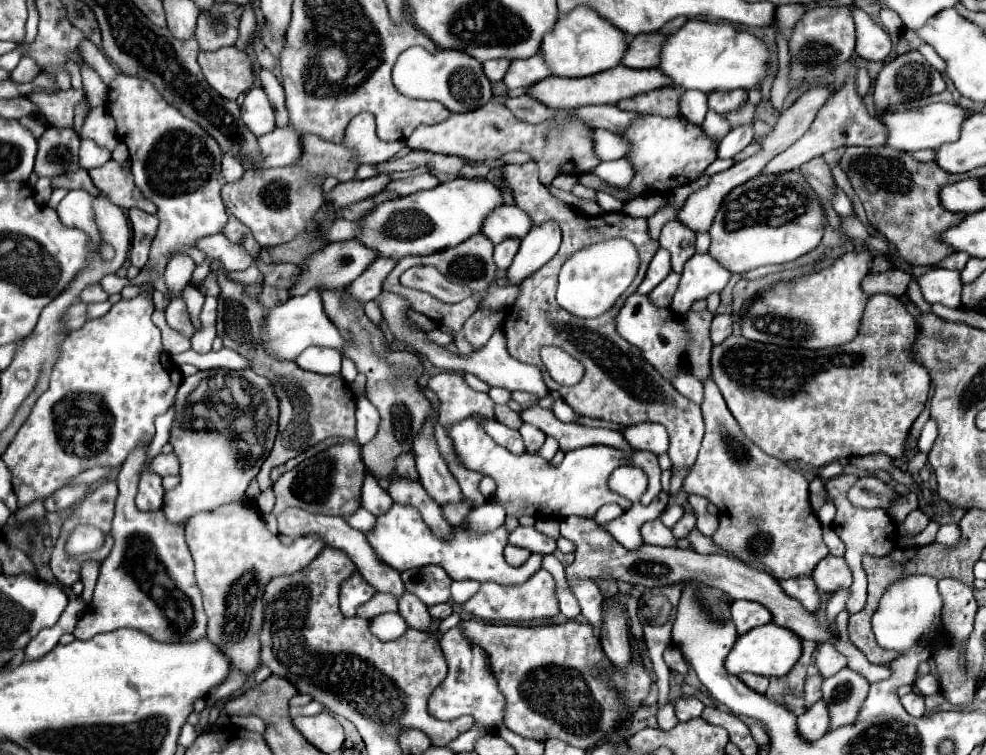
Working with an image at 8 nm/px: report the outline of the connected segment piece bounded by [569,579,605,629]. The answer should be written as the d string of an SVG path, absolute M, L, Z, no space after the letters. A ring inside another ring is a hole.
M571 579L569 589L577 597L581 611L583 611L583 617L595 629L599 629L599 625L601 625L601 603L605 599L603 593L599 591L599 587L591 579Z

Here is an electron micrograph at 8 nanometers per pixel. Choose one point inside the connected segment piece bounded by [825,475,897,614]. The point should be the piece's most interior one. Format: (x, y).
(864, 532)

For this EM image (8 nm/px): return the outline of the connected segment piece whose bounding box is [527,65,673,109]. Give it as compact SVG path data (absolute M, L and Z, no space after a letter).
M625 65L613 67L609 71L603 71L599 75L591 75L591 77L579 77L579 79L567 79L567 77L547 77L535 85L529 87L527 95L535 97L537 101L545 103L547 107L555 107L555 109L577 109L583 105L615 105L619 99L629 99L635 97L639 93L647 93L659 87L671 87L671 79L667 79L663 75L663 71L659 71L659 67L653 69L629 69Z

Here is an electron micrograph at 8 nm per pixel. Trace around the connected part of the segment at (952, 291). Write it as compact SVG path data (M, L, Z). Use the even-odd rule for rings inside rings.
M931 269L917 279L927 303L941 303L951 309L961 307L961 277L955 269Z

